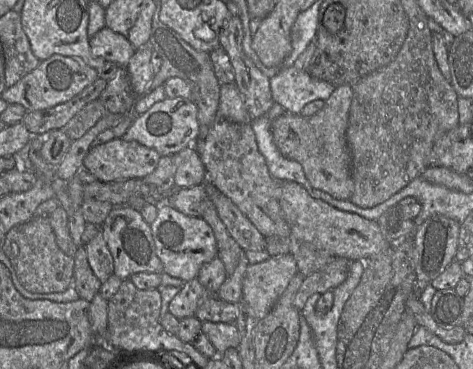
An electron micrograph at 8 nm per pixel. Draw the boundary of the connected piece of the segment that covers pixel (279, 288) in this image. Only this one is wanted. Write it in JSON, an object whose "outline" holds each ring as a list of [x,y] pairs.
{"outline":[[[291,254],[249,264],[242,280],[242,300],[256,320],[264,318],[287,288],[298,268]]]}

